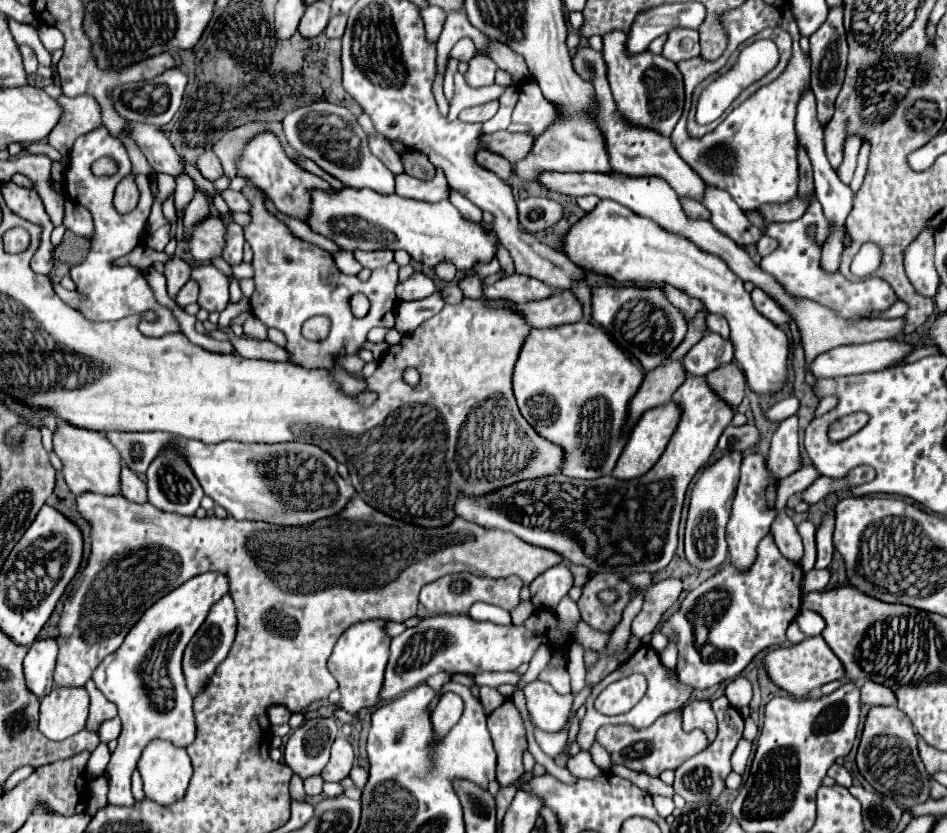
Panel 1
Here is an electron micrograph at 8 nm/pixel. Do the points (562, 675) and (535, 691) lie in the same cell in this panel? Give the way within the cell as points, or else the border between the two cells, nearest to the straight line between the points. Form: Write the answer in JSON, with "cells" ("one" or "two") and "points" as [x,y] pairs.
{"cells":"two","points":[[539,679],[549,682],[556,689],[556,692],[559,692],[560,694],[571,693]]}

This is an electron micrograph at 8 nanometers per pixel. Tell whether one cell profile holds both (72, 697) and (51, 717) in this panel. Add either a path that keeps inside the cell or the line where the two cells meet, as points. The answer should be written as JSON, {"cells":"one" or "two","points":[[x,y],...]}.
{"cells":"one","points":[[54,717]]}

